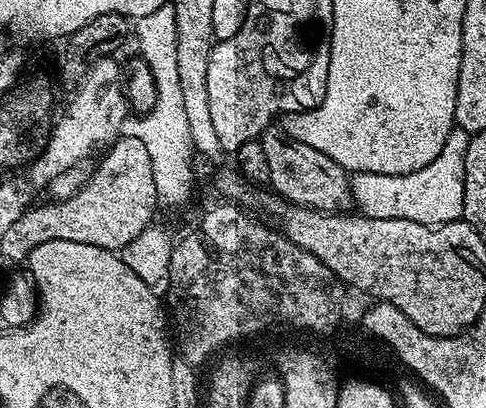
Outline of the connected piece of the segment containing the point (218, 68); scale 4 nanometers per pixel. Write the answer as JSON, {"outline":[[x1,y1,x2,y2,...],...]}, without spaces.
{"outline":[[235,36,225,42,224,48,216,48,208,56,208,108,212,111,216,136,226,152,237,152,244,144,261,139,271,128,274,117,315,110,326,95,322,86,310,86,310,90,306,90,306,86,250,86,250,66,246,66,246,62,250,62,250,58,246,58,246,46]]}

